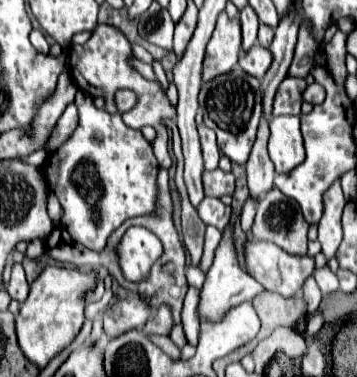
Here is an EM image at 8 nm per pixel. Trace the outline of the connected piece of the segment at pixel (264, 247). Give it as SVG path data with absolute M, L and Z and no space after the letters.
M245 240L245 262L247 262L247 272L253 276L265 290L277 292L281 296L295 296L299 294L303 282L313 274L315 260L309 256L293 256L281 250L273 242L263 242L263 240Z

